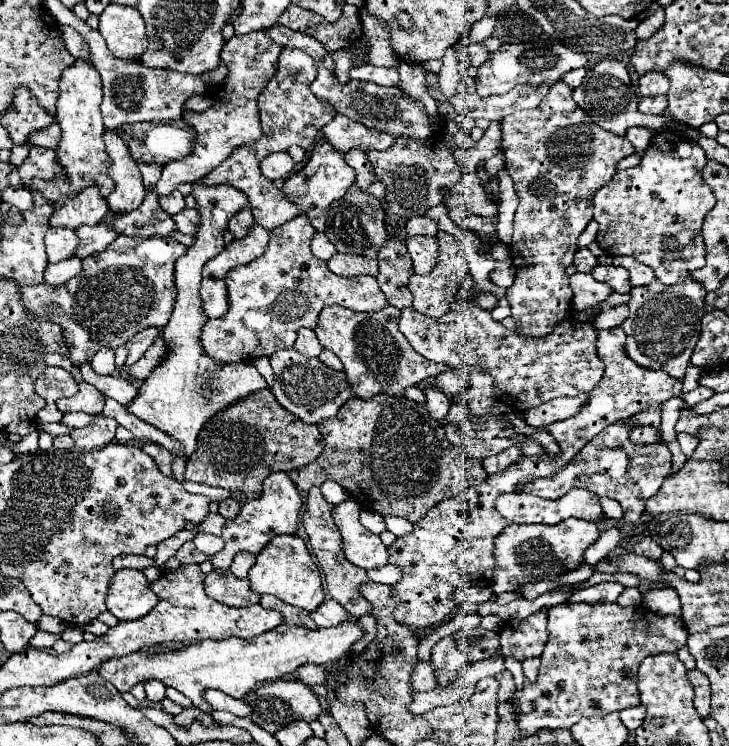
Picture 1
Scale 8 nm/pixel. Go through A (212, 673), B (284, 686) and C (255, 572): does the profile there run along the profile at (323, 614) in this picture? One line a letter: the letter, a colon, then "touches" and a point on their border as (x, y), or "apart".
A: touches (333, 625)
B: apart
C: touches (318, 606)

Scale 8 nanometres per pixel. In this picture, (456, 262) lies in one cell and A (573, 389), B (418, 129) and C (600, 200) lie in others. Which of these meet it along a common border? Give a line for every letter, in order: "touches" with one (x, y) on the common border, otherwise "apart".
A: touches (449, 303)
B: apart
C: apart

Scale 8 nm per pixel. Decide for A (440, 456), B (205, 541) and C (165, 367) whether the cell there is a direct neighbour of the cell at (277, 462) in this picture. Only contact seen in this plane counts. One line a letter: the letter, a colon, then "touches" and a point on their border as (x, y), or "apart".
A: touches (318, 454)
B: apart
C: touches (221, 411)

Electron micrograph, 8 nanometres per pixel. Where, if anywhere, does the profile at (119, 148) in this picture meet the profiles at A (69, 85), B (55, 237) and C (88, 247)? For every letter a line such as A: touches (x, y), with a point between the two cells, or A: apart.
A: touches (107, 164)
B: apart
C: touches (115, 211)

